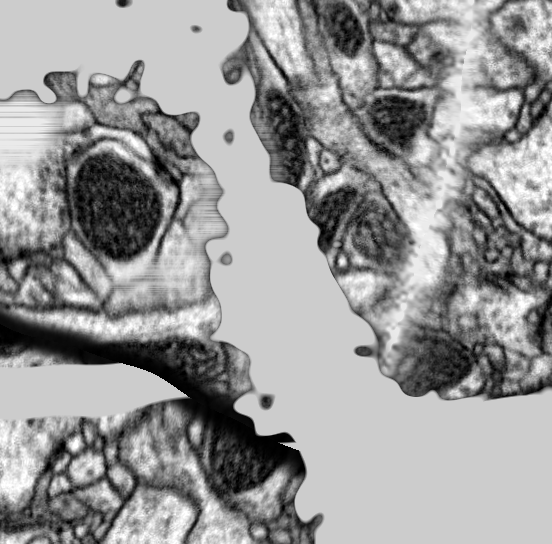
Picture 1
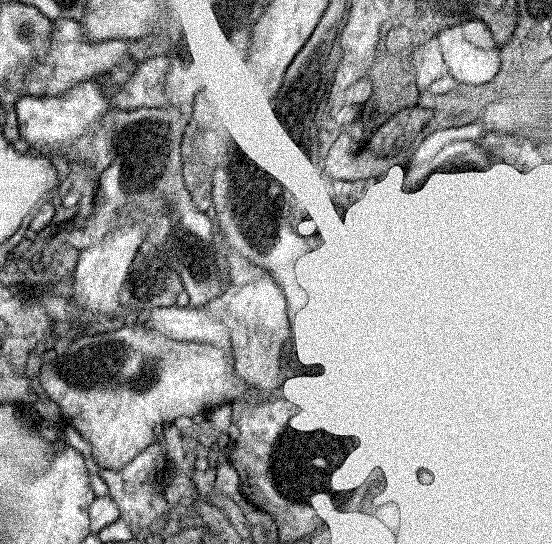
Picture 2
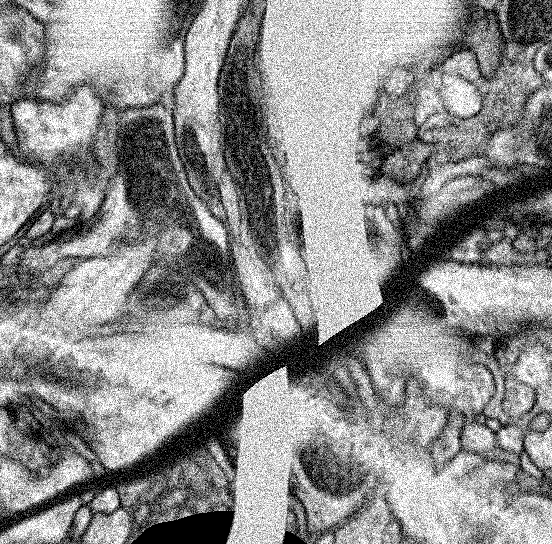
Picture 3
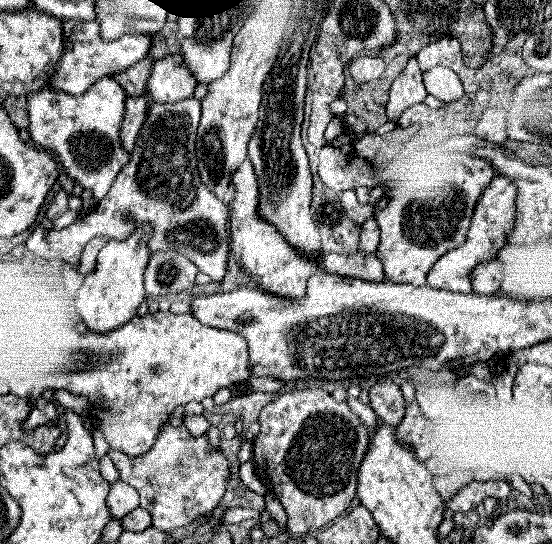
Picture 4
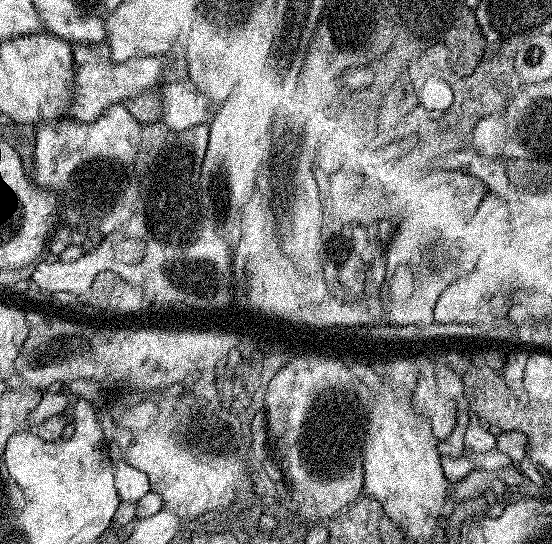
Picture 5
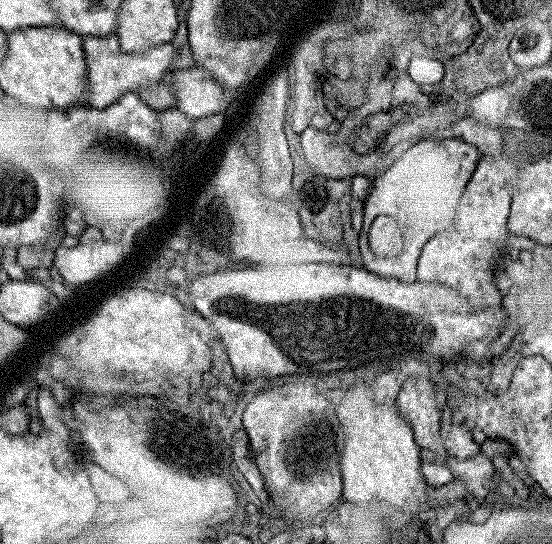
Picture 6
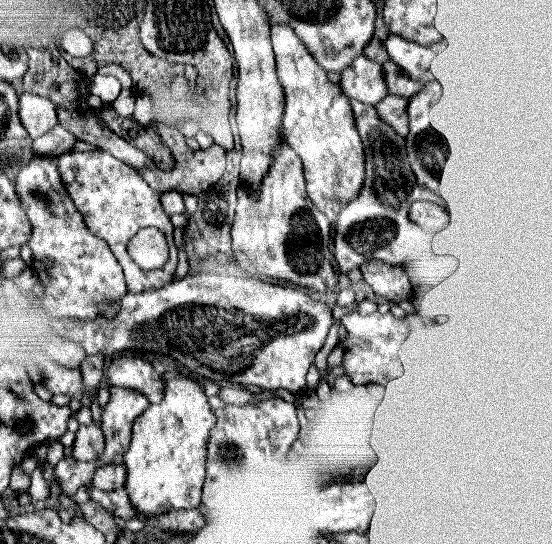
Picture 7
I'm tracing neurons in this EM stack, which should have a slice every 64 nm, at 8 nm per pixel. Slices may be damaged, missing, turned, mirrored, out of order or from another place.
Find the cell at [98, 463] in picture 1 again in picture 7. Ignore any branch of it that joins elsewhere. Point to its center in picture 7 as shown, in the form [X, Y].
[89, 444]

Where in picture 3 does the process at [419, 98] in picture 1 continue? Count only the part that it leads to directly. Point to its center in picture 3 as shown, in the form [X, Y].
[154, 181]

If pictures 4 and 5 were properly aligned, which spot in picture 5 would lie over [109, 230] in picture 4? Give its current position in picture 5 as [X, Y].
[115, 266]

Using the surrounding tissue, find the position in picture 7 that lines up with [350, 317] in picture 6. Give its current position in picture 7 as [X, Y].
[189, 326]

